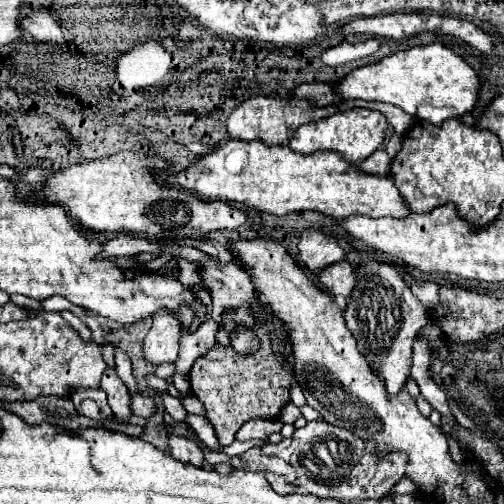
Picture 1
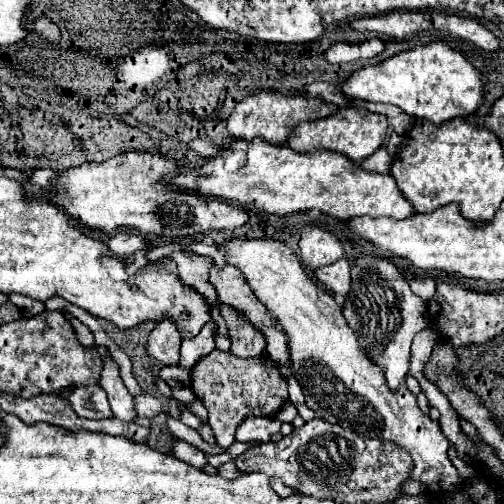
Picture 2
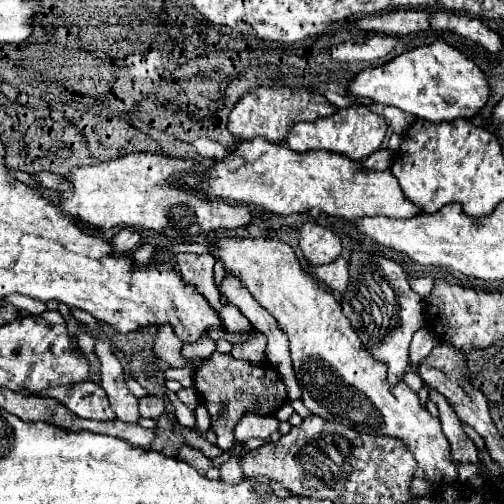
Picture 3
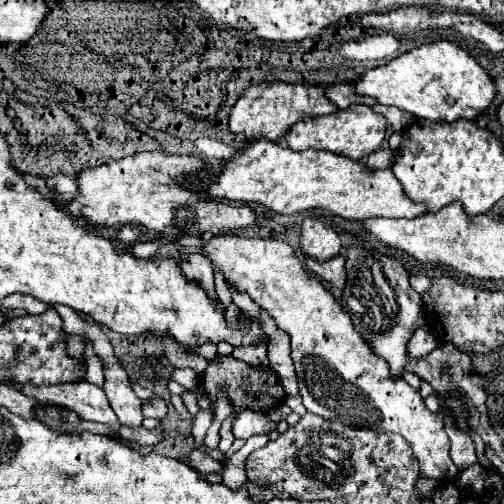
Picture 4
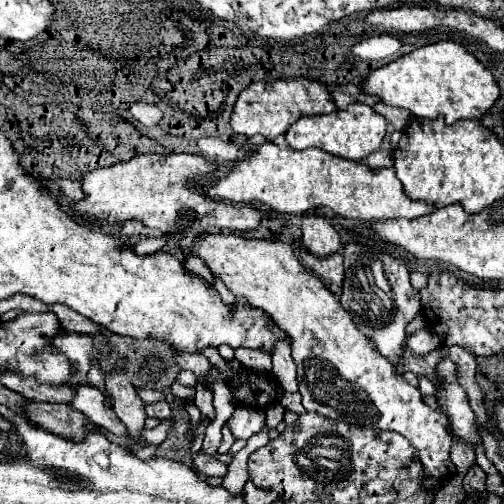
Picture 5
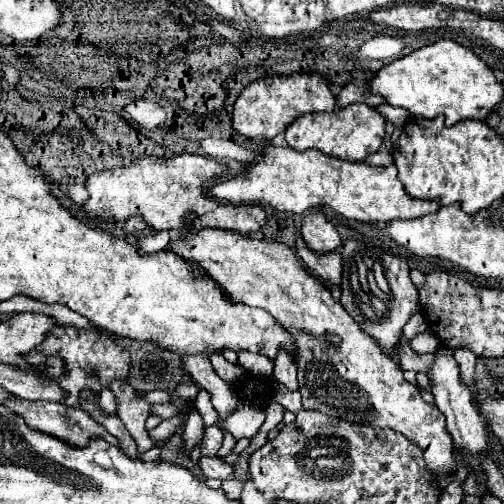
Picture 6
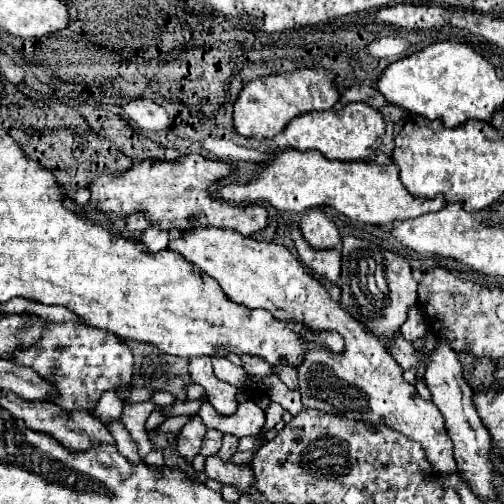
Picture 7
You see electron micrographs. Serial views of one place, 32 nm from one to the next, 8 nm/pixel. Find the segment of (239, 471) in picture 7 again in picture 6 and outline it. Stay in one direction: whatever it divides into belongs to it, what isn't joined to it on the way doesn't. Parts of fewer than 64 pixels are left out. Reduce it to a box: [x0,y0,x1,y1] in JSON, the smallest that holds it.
[200,456,234,480]

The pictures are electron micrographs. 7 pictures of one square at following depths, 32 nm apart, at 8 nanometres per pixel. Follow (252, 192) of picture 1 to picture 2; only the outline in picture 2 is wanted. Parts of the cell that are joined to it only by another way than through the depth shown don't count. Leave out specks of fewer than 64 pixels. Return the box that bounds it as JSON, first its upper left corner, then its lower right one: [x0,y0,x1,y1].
[178,138,414,220]

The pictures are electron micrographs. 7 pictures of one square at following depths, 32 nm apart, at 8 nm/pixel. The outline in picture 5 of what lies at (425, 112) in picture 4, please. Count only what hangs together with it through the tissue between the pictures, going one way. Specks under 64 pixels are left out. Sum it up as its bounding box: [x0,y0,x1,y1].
[364,40,500,124]

